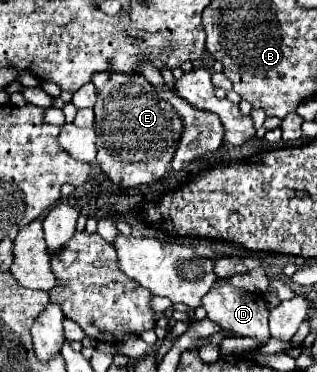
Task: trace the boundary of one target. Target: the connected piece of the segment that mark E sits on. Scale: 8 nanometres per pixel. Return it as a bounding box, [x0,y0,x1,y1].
[91,71,183,187]

